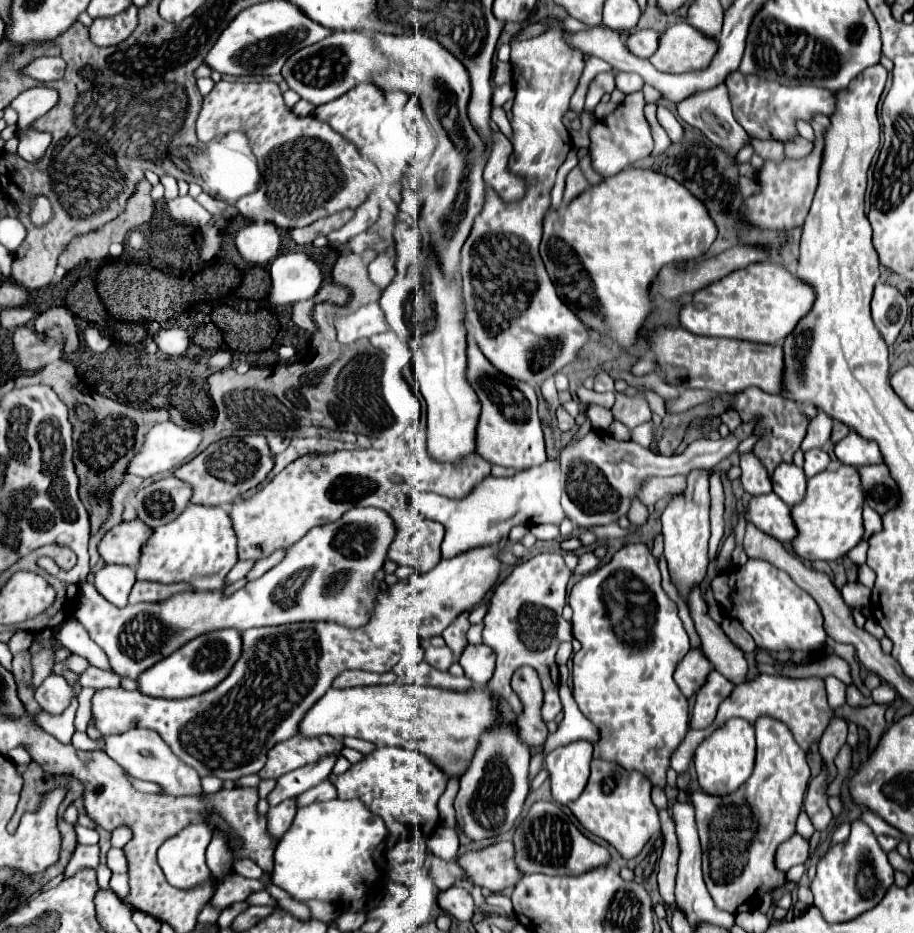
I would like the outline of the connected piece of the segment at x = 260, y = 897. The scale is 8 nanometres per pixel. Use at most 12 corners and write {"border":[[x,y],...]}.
{"border":[[256,891],[246,899],[248,905],[276,905],[266,891]]}

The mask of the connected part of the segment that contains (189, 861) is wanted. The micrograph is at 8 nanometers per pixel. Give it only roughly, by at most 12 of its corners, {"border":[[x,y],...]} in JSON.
{"border":[[188,825],[158,849],[170,885],[212,877],[208,825]]}

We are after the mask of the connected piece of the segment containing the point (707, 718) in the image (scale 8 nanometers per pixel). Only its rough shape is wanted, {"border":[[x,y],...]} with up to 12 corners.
{"border":[[712,671],[696,695],[690,727],[712,725],[734,685]]}

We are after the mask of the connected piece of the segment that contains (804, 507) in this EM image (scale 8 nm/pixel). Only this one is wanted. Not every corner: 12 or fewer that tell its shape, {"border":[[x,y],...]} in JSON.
{"border":[[852,465],[808,479],[792,507],[804,561],[836,561],[864,537]]}

